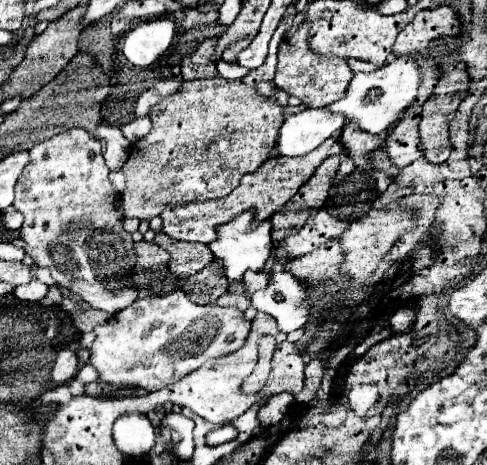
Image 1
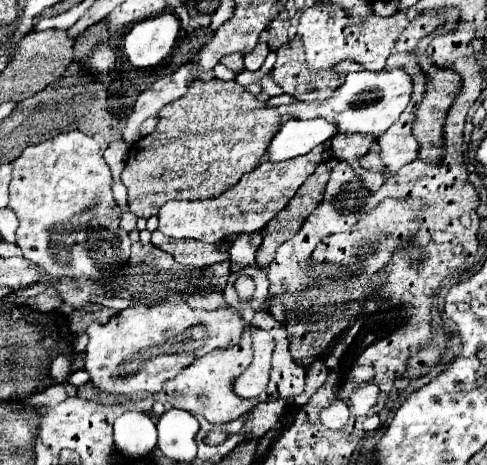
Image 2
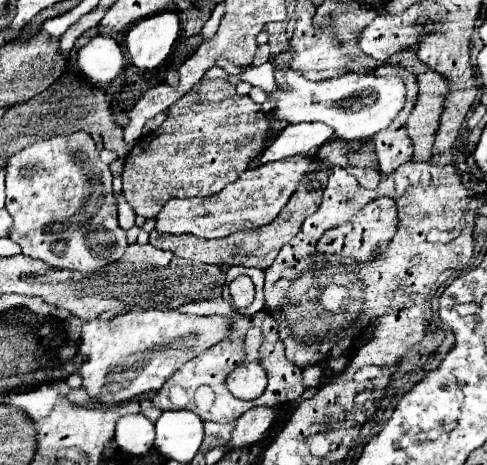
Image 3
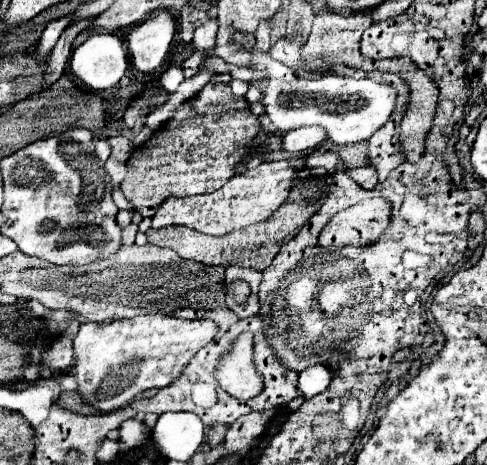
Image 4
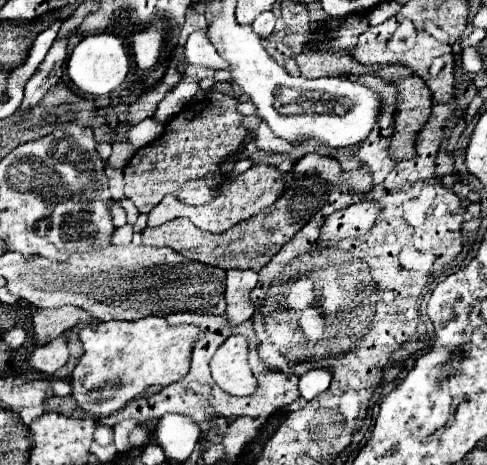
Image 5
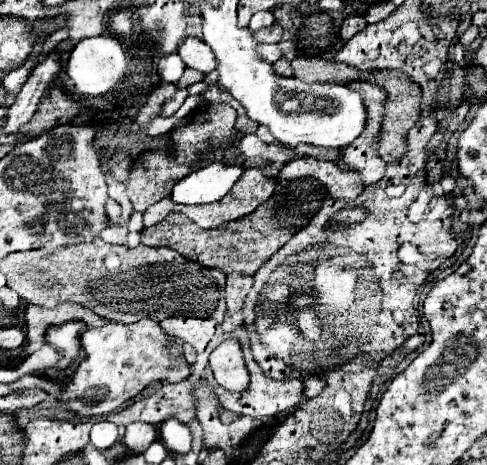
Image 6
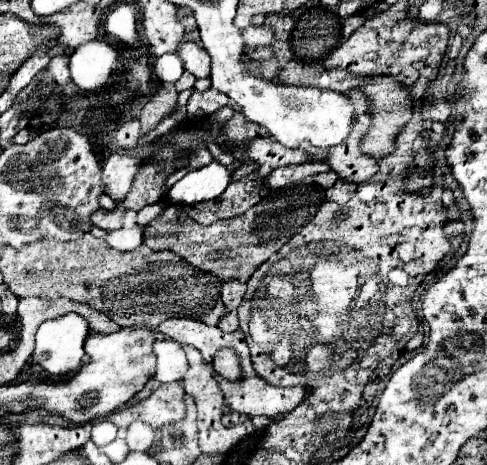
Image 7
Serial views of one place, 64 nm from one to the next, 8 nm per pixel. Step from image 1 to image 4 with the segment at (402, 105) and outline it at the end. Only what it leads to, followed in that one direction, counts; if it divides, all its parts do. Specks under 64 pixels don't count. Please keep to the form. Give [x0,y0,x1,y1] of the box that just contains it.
[230,30,396,146]

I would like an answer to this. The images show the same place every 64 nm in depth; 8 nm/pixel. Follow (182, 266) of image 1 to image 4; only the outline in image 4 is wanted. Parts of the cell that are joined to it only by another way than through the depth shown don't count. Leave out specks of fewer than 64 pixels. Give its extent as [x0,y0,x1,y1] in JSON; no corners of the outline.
[146,176,326,270]

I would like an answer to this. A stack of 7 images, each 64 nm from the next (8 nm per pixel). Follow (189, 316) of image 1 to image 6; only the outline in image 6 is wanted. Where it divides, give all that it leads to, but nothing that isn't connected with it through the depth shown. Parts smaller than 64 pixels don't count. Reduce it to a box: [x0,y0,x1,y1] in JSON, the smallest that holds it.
[54,320,176,418]

